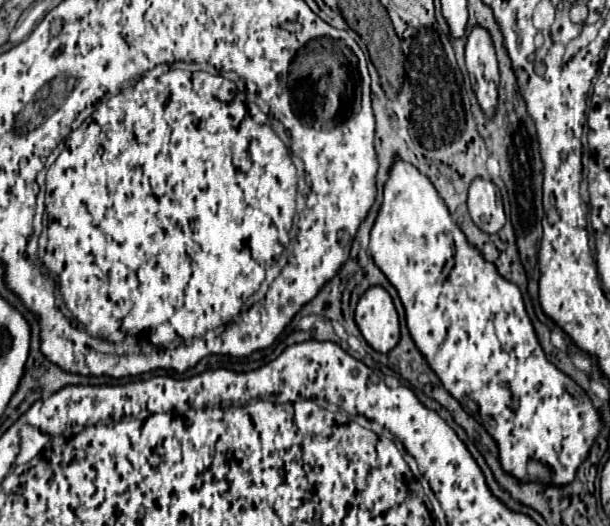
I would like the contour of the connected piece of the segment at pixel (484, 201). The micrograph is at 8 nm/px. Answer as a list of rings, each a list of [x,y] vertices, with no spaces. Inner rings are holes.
[[[477,177],[469,187],[467,207],[473,223],[489,235],[497,233],[505,225],[501,195],[499,189],[493,185],[493,181]]]

